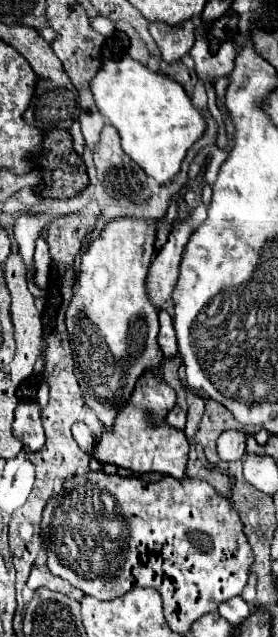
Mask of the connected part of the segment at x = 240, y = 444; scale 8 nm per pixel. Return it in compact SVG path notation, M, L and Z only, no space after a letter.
M229 430L217 440L217 452L221 460L239 460L245 454L247 430Z

